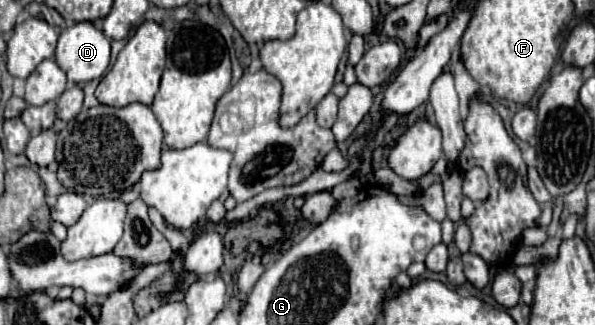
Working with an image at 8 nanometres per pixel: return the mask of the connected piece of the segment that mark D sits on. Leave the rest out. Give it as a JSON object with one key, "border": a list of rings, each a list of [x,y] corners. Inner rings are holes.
{"border":[[[89,21],[75,23],[75,25],[67,27],[65,31],[61,31],[59,43],[57,43],[57,49],[55,49],[55,61],[65,71],[69,83],[93,81],[93,79],[99,79],[109,67],[111,43],[103,35],[103,31],[97,29],[93,23],[89,23]]]}

